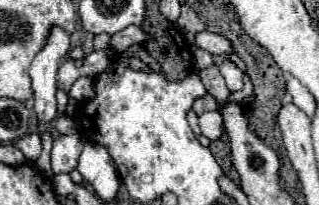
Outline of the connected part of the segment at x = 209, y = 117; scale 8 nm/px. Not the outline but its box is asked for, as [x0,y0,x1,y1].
[198,110,222,140]

